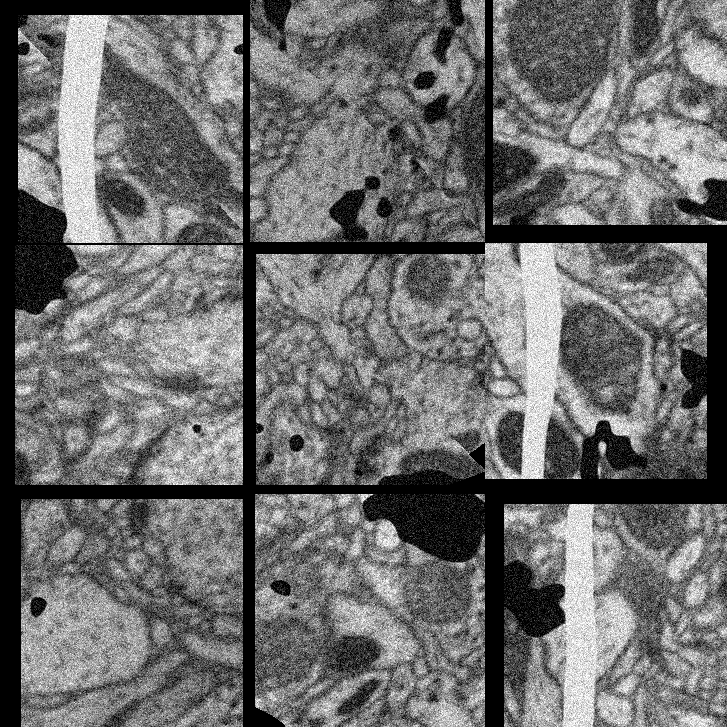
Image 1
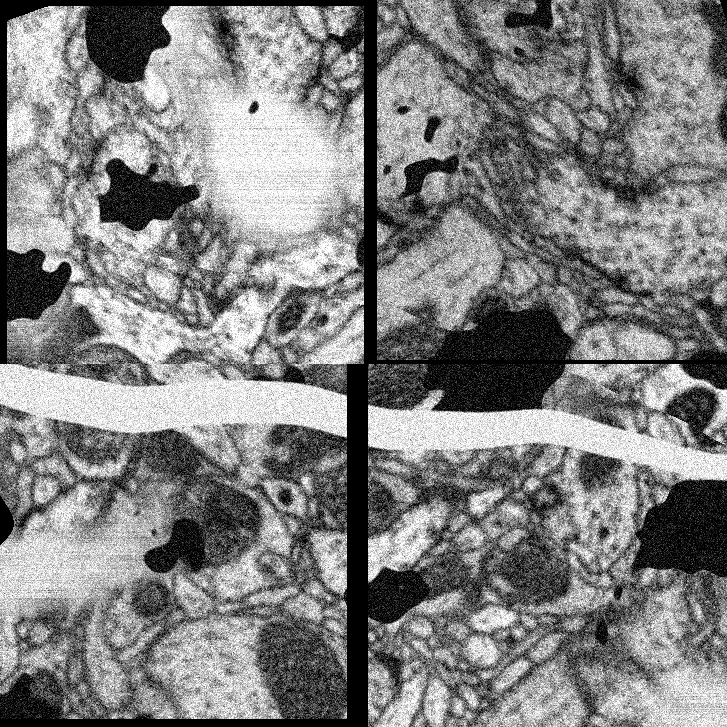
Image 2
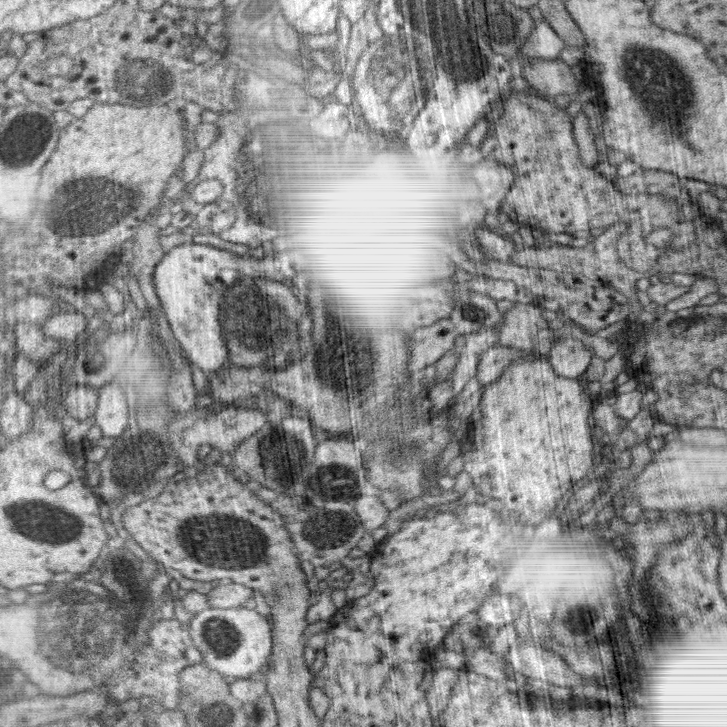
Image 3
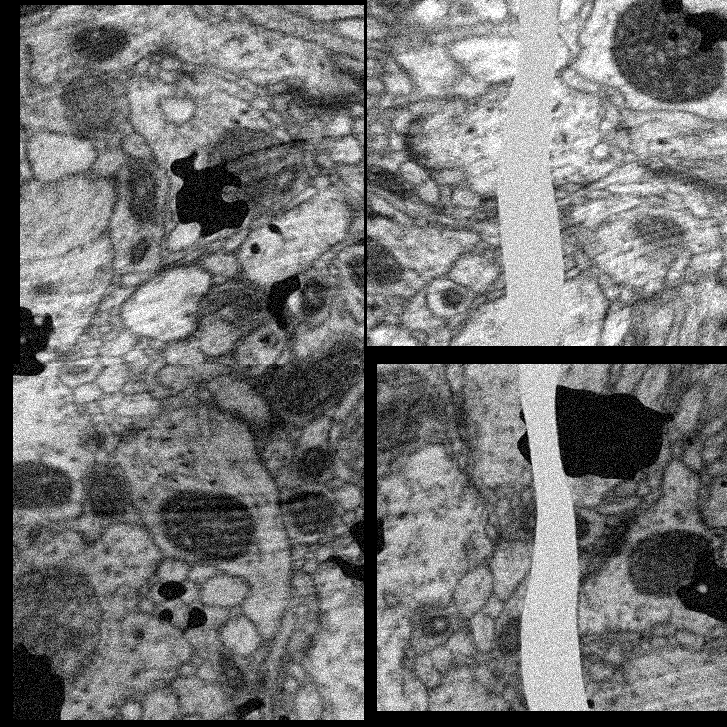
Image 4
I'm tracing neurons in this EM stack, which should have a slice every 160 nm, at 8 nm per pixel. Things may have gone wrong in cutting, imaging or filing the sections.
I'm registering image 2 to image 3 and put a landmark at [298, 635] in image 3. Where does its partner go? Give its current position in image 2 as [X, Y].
[664, 328]

